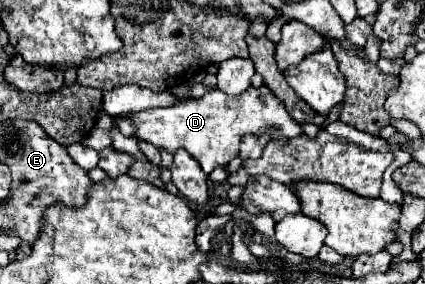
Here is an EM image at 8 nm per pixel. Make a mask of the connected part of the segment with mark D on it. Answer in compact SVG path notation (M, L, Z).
M249 86L239 96L227 96L221 90L209 90L197 100L177 102L175 106L167 106L167 108L149 108L149 110L143 110L143 112L135 112L135 114L117 118L115 126L125 136L135 136L137 140L151 142L153 146L163 148L169 154L175 154L179 148L187 150L199 162L199 166L203 168L205 174L211 174L217 166L227 166L229 160L239 154L239 142L245 134L259 134L261 136L261 134L267 132L271 138L295 138L295 136L303 134L301 126L289 116L285 106L271 94L271 90L267 90L267 86L261 86L261 88L251 88Z

